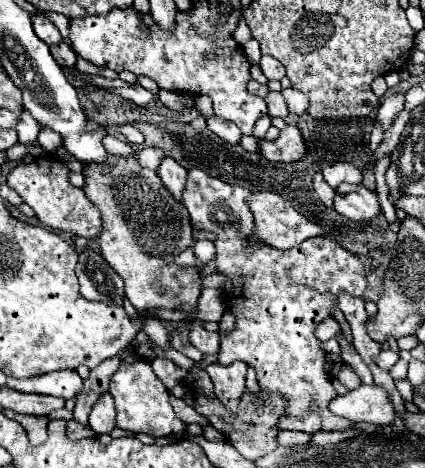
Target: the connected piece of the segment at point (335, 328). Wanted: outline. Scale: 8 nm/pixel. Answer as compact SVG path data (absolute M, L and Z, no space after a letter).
M328 317L328 319L324 319L324 321L320 323L320 327L316 329L316 337L318 337L320 341L328 341L328 339L332 339L332 337L338 337L340 331L342 331L340 323L338 323L334 317Z

